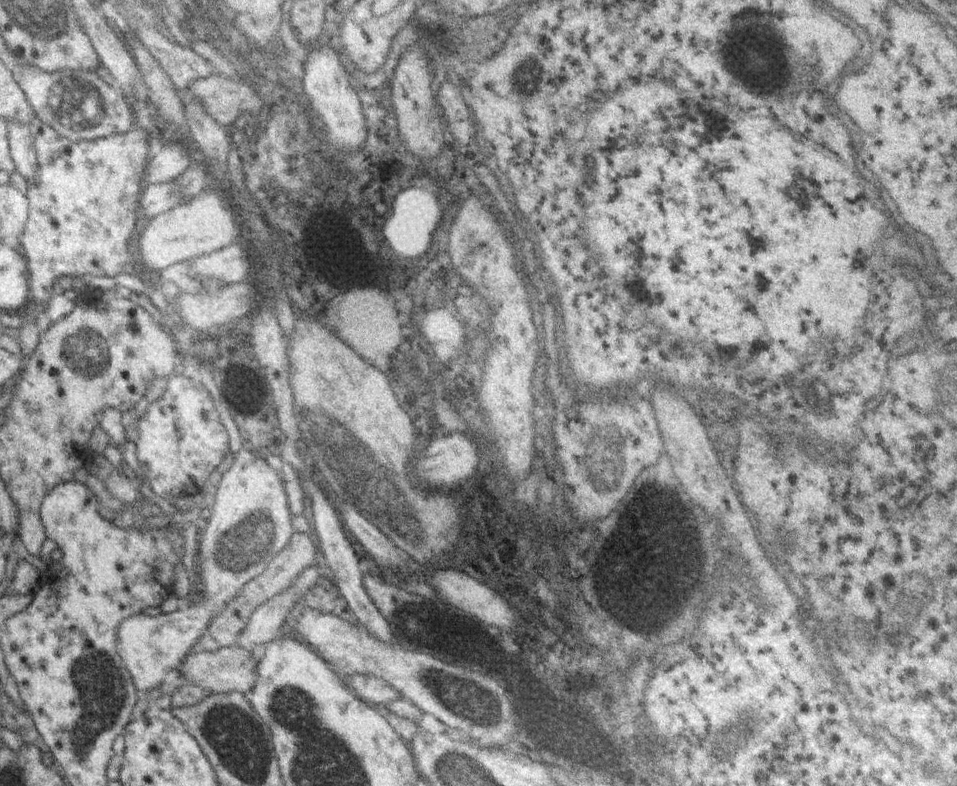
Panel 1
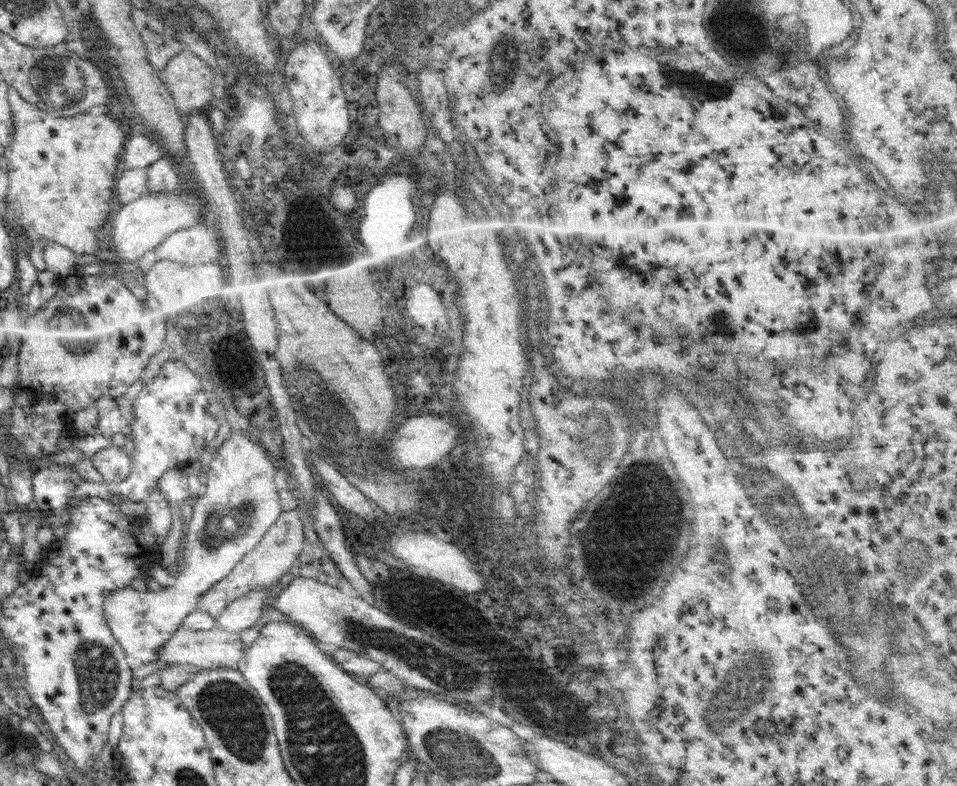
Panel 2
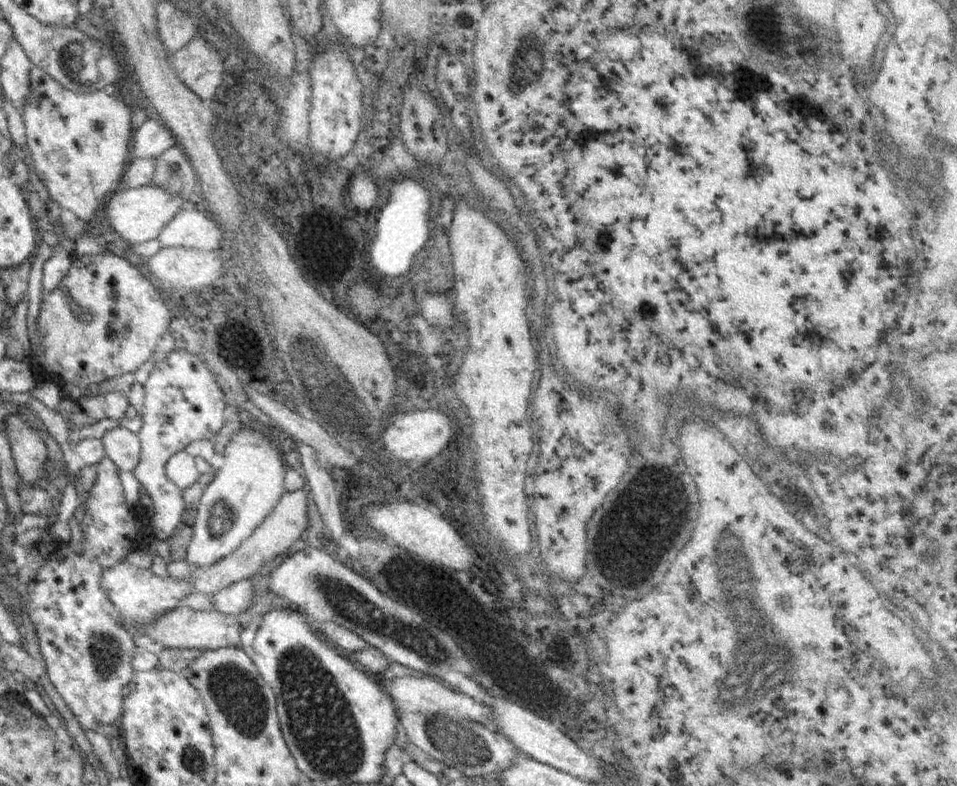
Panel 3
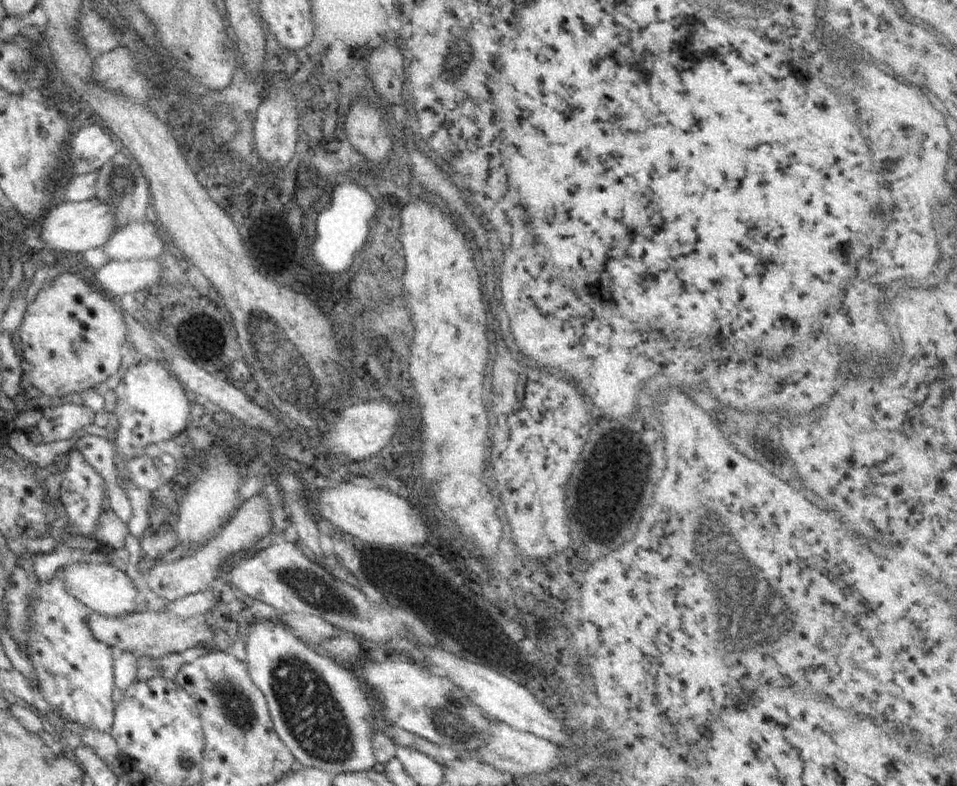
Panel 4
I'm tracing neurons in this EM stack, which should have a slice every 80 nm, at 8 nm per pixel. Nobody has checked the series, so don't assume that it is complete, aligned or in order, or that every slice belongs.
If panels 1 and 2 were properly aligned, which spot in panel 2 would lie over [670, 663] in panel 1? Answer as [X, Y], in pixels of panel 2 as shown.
[667, 635]

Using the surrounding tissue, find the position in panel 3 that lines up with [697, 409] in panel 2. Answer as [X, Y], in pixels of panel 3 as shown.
[714, 407]

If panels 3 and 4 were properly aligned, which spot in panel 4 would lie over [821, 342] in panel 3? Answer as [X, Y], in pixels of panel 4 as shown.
[780, 281]

